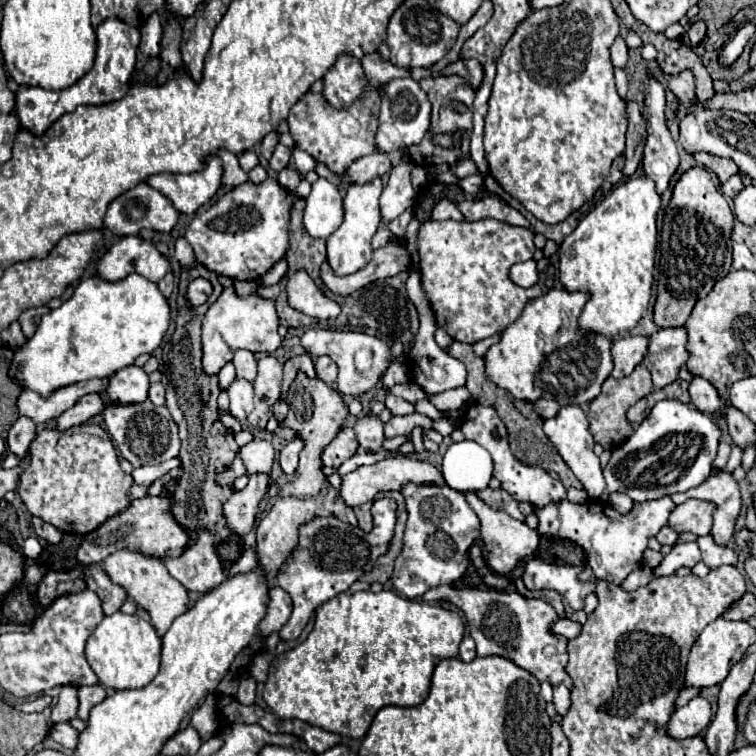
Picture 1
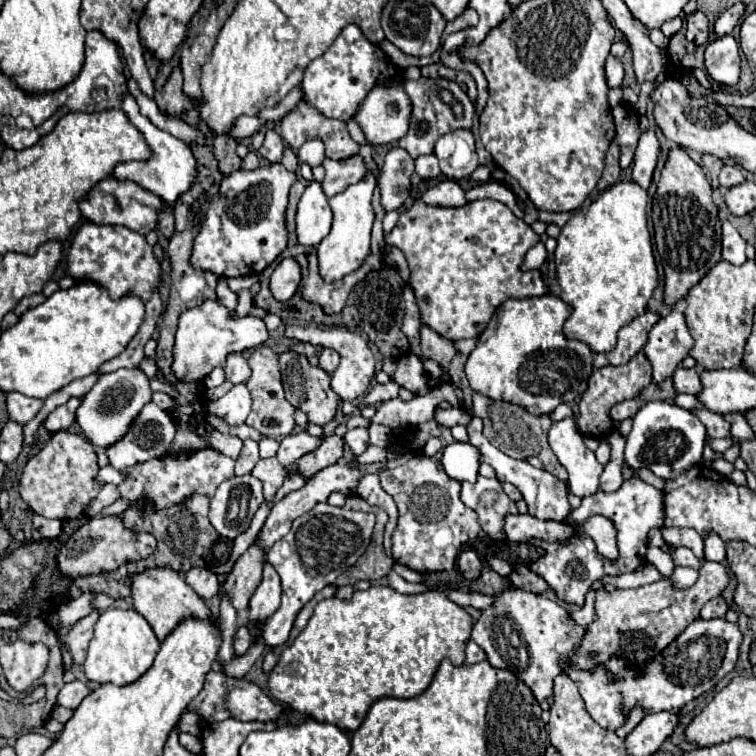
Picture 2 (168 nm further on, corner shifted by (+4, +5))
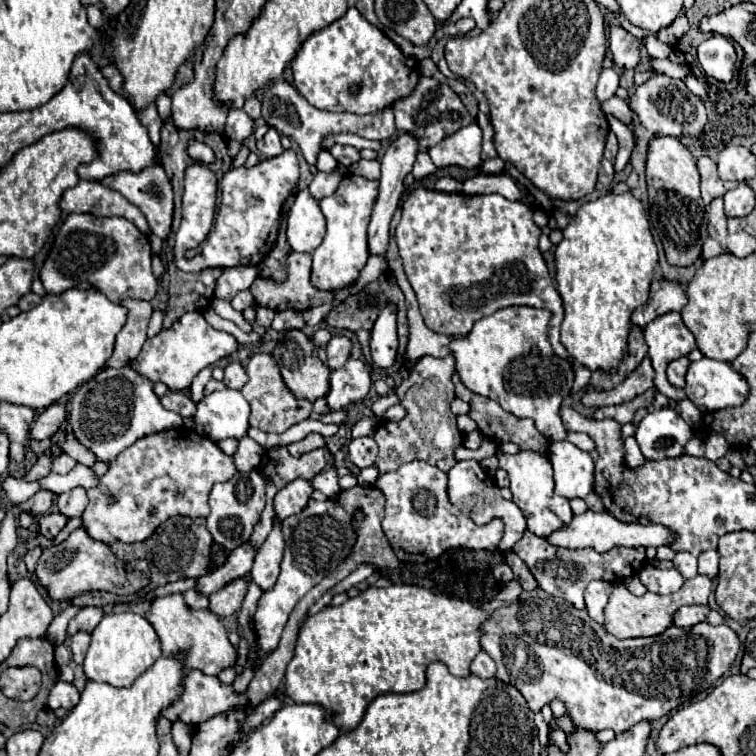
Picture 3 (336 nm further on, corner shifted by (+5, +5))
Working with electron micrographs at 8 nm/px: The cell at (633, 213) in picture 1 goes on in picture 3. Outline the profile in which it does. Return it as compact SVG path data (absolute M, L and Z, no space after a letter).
M632 193L602 195L596 201L584 203L574 219L564 229L564 239L556 247L556 283L564 301L564 321L560 327L560 343L566 351L590 371L614 373L624 359L628 335L632 329L630 317L634 309L648 299L654 269L658 265L658 251L650 233L650 225L640 199Z

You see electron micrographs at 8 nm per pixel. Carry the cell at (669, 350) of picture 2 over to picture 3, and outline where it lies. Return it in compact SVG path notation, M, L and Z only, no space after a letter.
M664 313L646 325L644 337L648 343L648 357L656 371L656 389L676 401L684 399L684 391L676 389L666 379L666 365L678 357L688 355L696 349L694 335L686 329L680 313Z

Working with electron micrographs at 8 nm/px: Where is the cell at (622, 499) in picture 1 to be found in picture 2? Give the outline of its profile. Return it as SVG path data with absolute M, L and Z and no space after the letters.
M613 431L613 435L607 437L611 445L611 461L605 465L605 471L601 475L601 489L605 493L613 493L623 483L623 447L625 437L619 435L619 431Z

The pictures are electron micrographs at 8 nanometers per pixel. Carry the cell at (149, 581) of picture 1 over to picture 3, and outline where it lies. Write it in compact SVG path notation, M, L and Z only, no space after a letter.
M180 593L154 599L148 611L148 621L152 623L162 641L162 655L176 655L176 651L184 651L186 671L198 669L206 675L218 675L224 667L232 667L238 659L236 647L228 641L226 629L220 619L208 609L190 609Z

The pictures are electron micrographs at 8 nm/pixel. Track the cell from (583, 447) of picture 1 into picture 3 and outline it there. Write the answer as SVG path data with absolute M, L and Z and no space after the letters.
M570 441L552 443L548 457L554 467L554 491L566 499L586 497L594 487L592 457Z

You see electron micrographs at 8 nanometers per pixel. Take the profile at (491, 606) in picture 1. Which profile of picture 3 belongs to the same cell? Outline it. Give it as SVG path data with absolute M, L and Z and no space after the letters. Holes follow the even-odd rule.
M532 597L528 601L514 601L506 607L500 607L488 617L488 621L482 625L482 631L482 649L498 665L496 679L514 685L524 695L528 707L534 713L538 713L552 699L560 699L562 703L566 703L566 711L574 727L586 727L590 731L612 729L614 733L628 731L640 721L660 719L674 707L688 703L690 695L696 697L724 675L740 649L740 641L730 627L714 627L704 621L690 629L672 625L668 627L668 631L654 637L616 639L614 635L608 635L608 631L604 631L604 625L596 623L586 611L578 611L570 603L556 601L552 597ZM594 659L600 659L600 673L594 667Z

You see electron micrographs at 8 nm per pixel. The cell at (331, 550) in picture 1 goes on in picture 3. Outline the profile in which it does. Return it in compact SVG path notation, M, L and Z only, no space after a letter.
M310 499L302 513L290 515L282 521L282 533L284 533L286 549L284 549L282 567L280 567L280 577L272 589L262 593L262 597L258 599L256 613L254 613L256 641L258 641L258 647L266 653L270 653L278 647L282 629L288 621L288 615L296 607L296 603L322 577L330 575L342 559L346 559L346 555L350 553L350 549L356 541L356 533L352 529L350 517L332 499L326 499L326 501Z

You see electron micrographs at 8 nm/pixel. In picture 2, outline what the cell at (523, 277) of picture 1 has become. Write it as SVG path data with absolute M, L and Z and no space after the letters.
M537 243L535 247L531 247L527 251L527 255L525 255L523 263L521 263L521 271L535 271L535 269L539 269L543 265L545 257L547 257L545 245L543 243Z

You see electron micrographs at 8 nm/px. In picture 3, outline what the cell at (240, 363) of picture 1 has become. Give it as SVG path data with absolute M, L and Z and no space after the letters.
M228 363L228 367L224 369L224 379L222 381L230 389L242 389L244 383L248 381L248 375L246 375L246 371L240 363Z

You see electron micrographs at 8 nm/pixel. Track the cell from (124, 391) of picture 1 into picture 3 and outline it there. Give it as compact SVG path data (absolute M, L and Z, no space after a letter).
M130 365L120 369L102 369L88 383L80 385L68 401L70 425L80 445L90 449L98 461L110 463L144 435L180 427L182 417L162 407L152 385L150 379L136 373Z

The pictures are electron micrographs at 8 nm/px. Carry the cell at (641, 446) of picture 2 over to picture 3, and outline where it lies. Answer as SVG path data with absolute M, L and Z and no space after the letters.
M656 409L638 423L636 435L644 457L660 461L684 453L684 445L692 437L692 427L676 409Z

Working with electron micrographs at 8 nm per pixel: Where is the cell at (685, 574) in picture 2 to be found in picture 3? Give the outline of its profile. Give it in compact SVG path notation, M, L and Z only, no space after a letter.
M644 565L638 573L642 585L658 595L668 595L678 591L684 585L682 575L676 569L660 569L660 567L652 567L652 565Z

